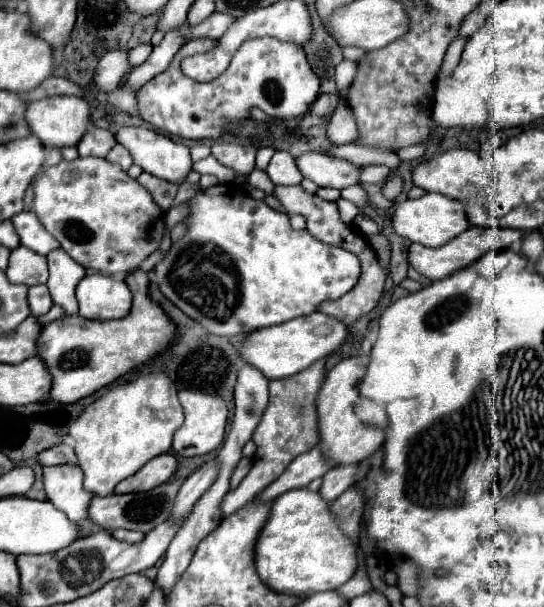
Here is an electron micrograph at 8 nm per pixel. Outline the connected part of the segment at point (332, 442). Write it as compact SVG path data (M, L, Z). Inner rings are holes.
M356 355L342 359L334 369L328 371L326 381L322 385L322 391L318 393L318 429L320 429L320 445L326 451L326 457L334 465L344 465L344 463L358 463L370 455L374 455L382 443L386 441L386 433L376 427L376 425L366 425L358 419L354 407L358 403L358 385L362 377L366 375L366 367L370 363L368 355Z

